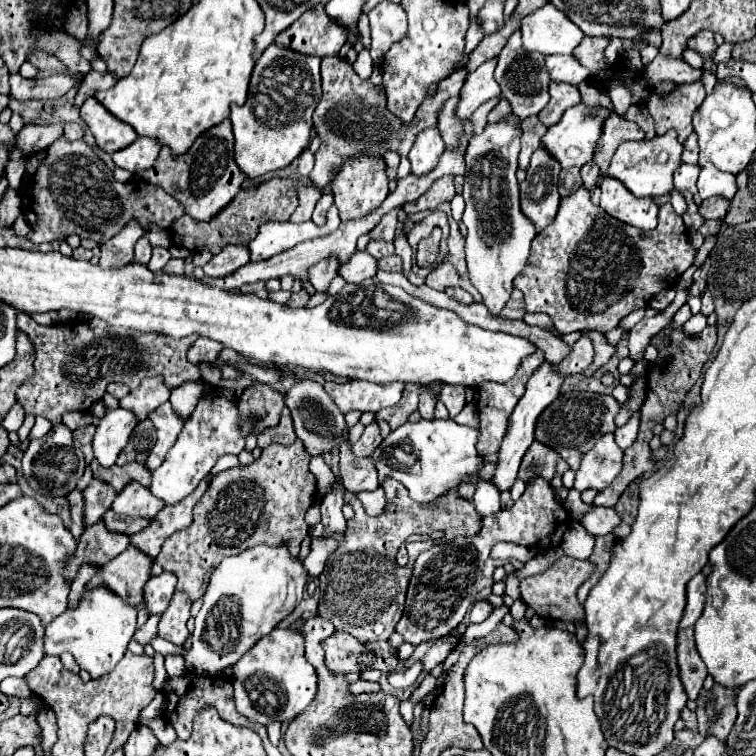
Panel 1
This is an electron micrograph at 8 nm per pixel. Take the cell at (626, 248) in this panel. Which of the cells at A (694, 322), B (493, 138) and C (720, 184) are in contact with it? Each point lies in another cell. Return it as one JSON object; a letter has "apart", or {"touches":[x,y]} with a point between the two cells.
{"A":"apart","B":{"touches":[526,262]},"C":"apart"}

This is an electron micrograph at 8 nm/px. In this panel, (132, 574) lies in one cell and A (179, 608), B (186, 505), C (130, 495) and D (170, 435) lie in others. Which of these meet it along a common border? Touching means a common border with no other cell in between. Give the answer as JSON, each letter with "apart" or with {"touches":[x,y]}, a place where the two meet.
{"A":"apart","B":{"touches":[142,551]},"C":"apart","D":"apart"}

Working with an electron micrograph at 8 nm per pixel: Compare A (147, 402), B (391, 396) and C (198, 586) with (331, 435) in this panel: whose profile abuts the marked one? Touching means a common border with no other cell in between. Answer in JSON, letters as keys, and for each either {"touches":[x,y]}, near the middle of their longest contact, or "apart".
{"A":"apart","B":{"touches":[332,398]},"C":{"touches":[304,446]}}

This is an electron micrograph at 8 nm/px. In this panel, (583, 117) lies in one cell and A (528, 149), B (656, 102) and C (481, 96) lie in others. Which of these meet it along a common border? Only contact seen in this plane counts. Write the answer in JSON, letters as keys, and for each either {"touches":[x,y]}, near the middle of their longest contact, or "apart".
{"A":{"touches":[541,137]},"B":"apart","C":"apart"}

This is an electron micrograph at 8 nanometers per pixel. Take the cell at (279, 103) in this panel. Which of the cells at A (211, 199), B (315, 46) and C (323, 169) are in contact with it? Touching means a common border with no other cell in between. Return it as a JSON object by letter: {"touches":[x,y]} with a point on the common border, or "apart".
{"A":{"touches":[233,150]},"B":{"touches":[296,51]},"C":{"touches":[319,98]}}

